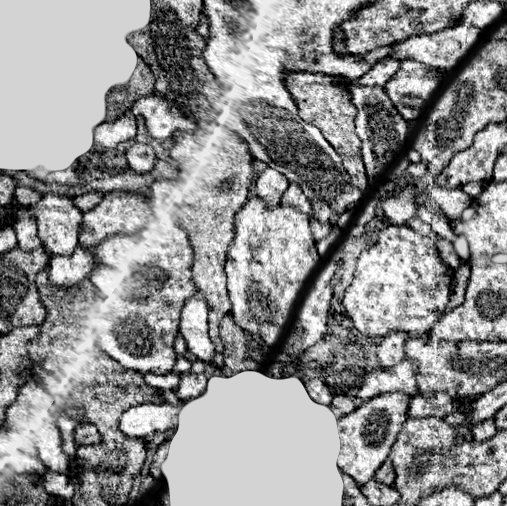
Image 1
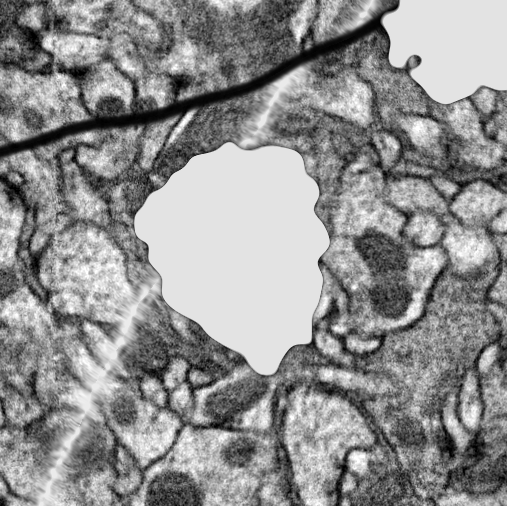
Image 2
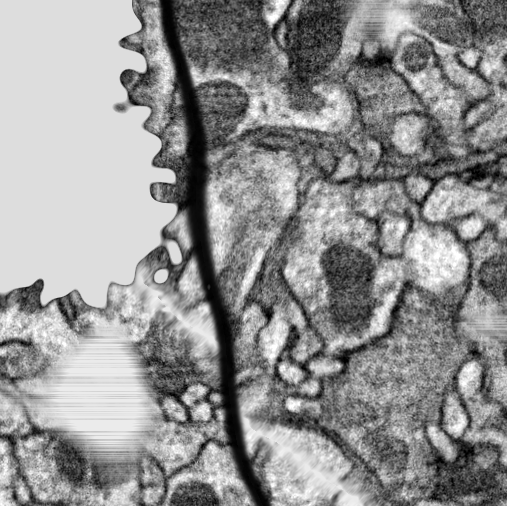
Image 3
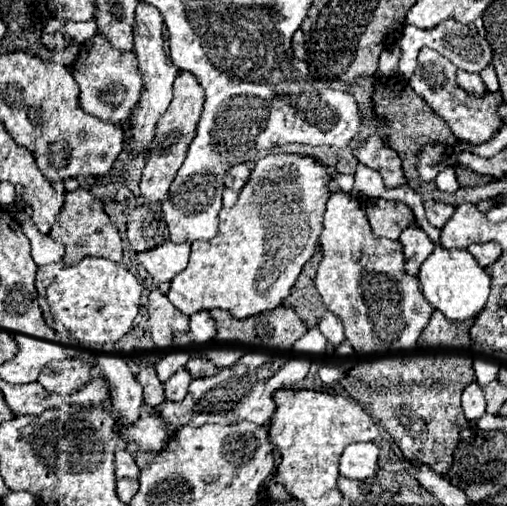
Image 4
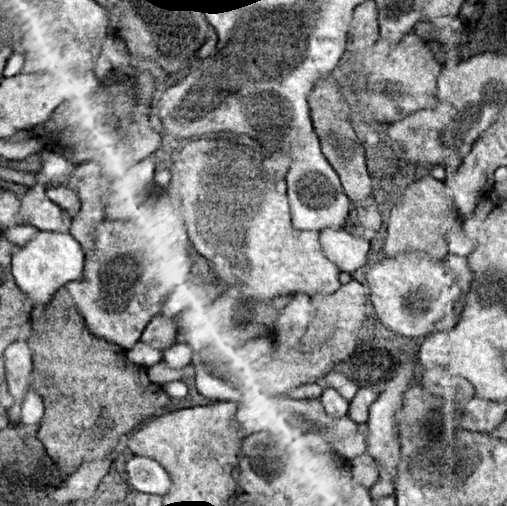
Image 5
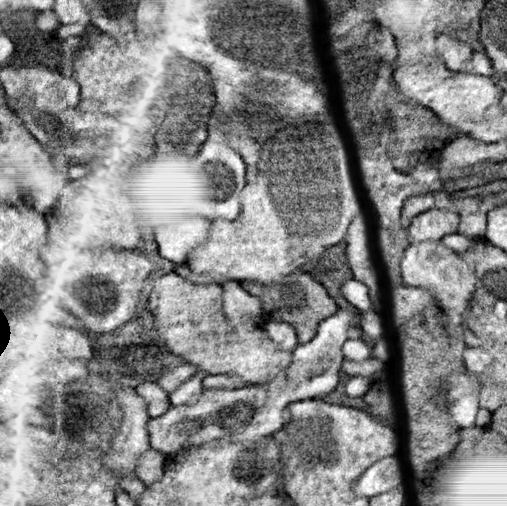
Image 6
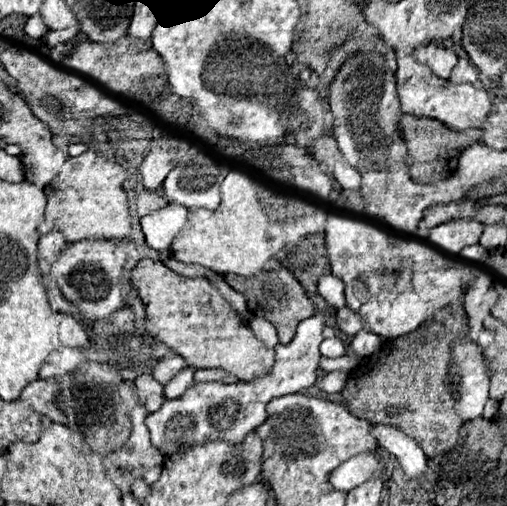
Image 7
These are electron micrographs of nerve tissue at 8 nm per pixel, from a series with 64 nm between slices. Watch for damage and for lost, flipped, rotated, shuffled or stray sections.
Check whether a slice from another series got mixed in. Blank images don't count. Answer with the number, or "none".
none

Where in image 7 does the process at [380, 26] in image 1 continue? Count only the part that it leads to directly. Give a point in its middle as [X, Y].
[55, 11]

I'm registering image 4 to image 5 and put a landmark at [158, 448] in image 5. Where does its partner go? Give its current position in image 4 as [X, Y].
[348, 431]

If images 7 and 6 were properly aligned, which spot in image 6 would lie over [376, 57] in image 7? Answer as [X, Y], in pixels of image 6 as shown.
[370, 43]

